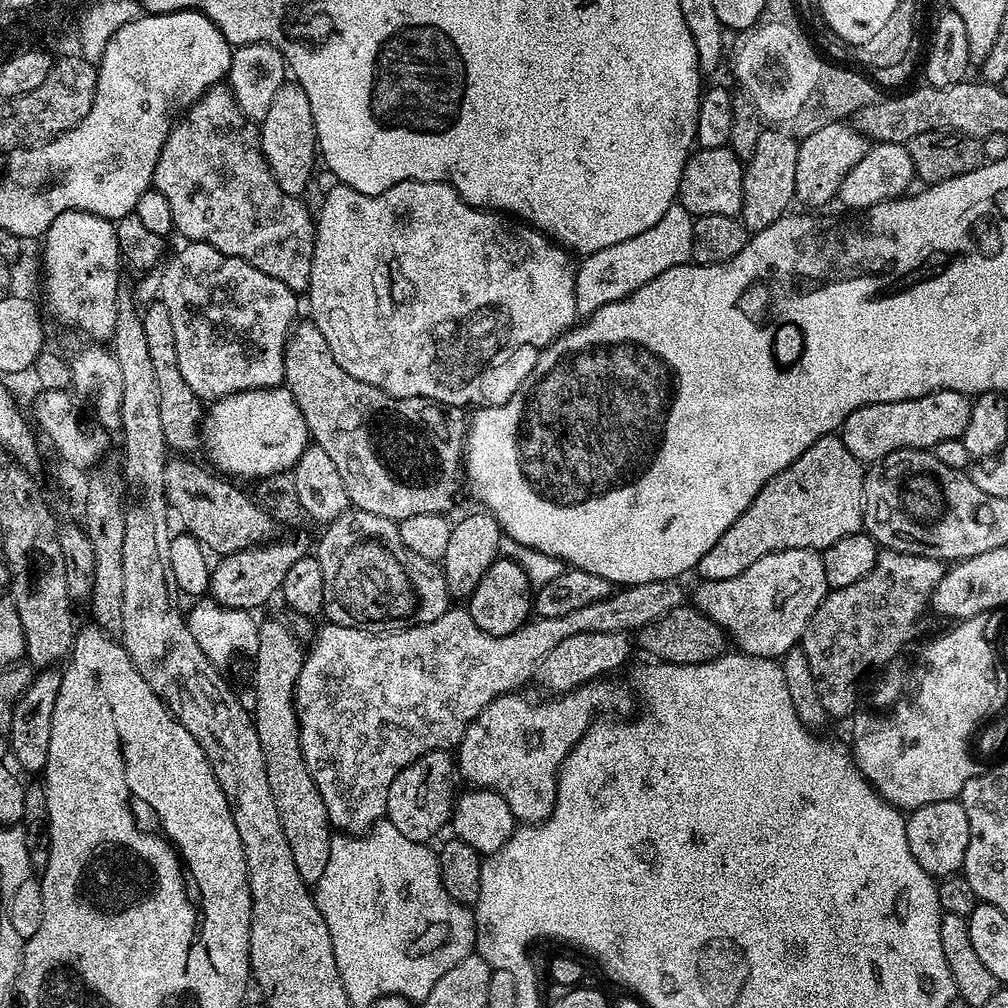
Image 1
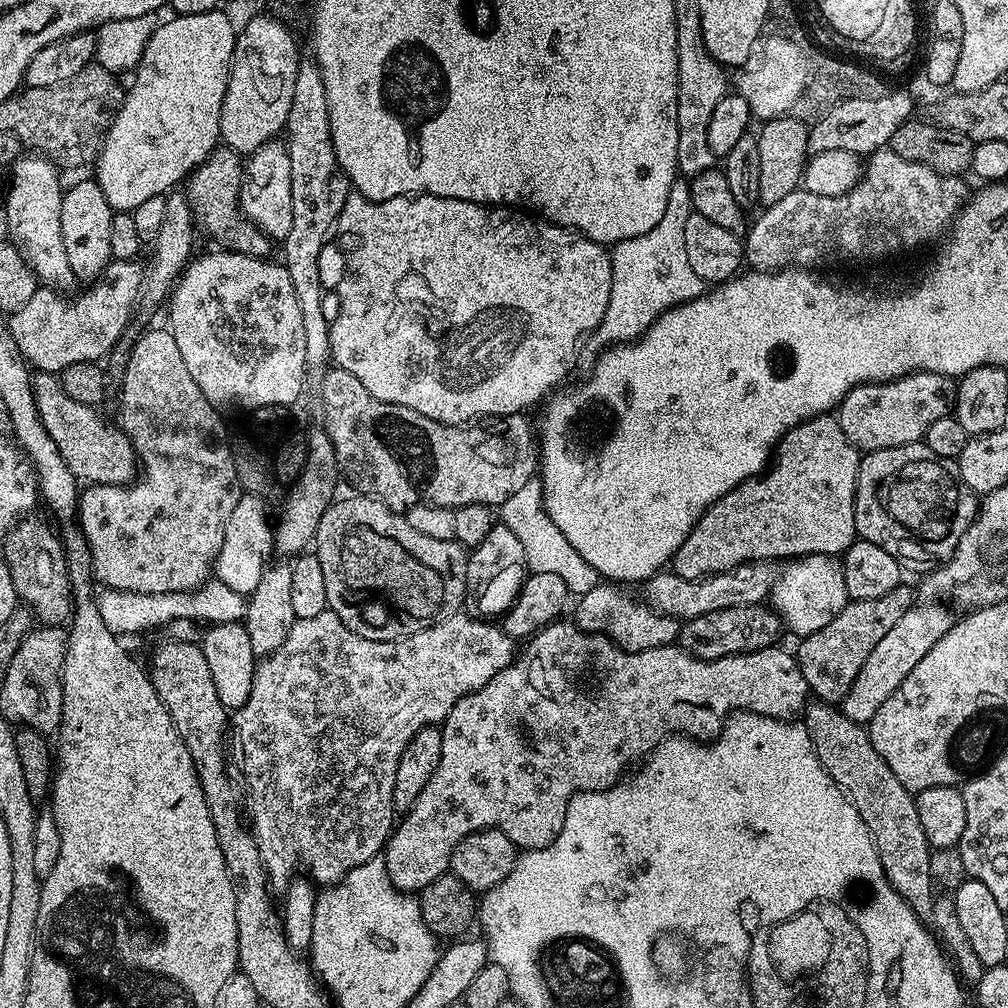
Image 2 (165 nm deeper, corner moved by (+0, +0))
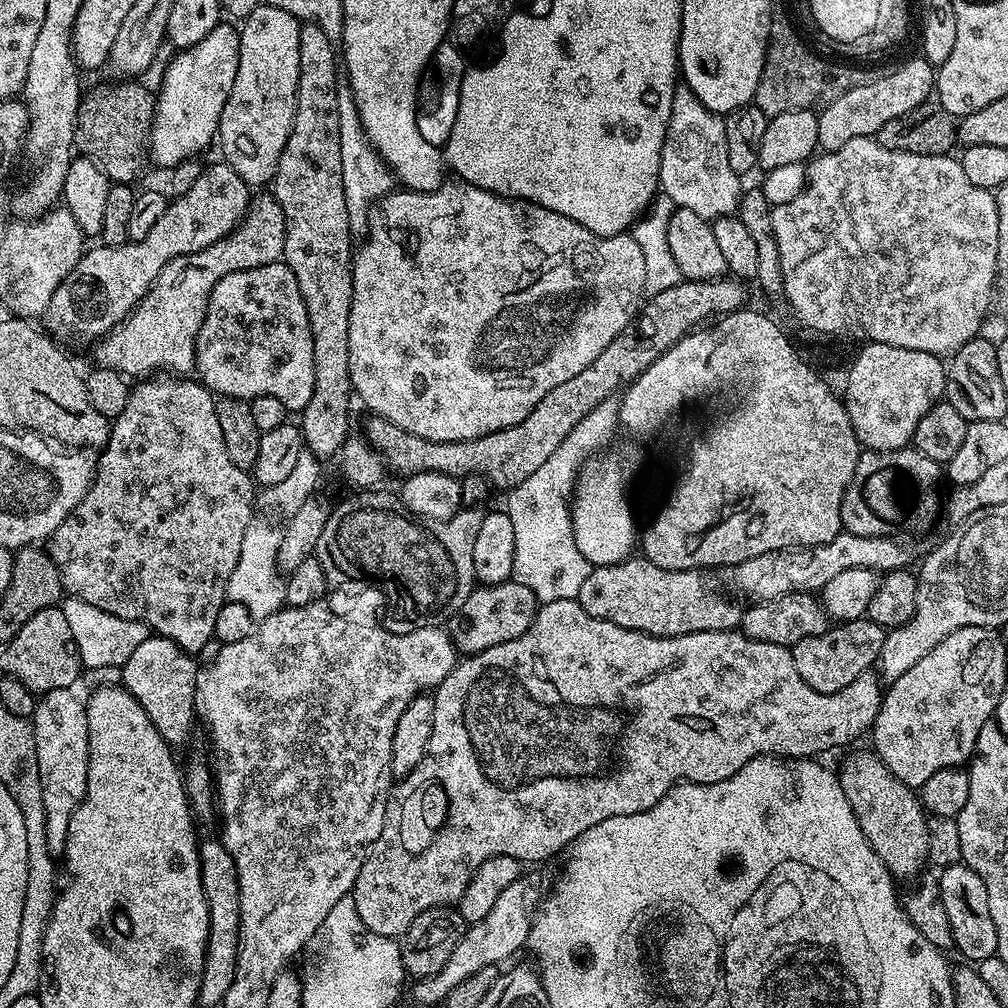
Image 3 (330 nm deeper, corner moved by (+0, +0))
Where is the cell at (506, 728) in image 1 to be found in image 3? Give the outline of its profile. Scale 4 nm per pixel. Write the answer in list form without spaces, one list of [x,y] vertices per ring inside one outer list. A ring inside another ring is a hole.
[[[577,599],[541,603],[526,634],[510,642],[502,642],[502,646],[490,646],[490,650],[465,655],[434,689],[434,728],[430,730],[430,744],[426,754],[422,762],[418,762],[418,766],[414,766],[414,770],[410,770],[410,774],[389,791],[382,834],[378,834],[378,838],[372,843],[350,893],[358,910],[358,918],[362,918],[364,925],[374,934],[403,937],[410,922],[414,922],[418,914],[431,908],[459,905],[470,878],[476,873],[478,866],[482,866],[482,862],[495,856],[509,856],[527,862],[548,860],[560,851],[561,855],[583,832],[590,830],[590,826],[606,822],[606,818],[650,810],[675,784],[722,782],[738,774],[738,770],[742,770],[742,766],[746,766],[746,762],[756,756],[819,757],[819,752],[840,748],[843,744],[858,739],[863,732],[865,735],[878,718],[884,694],[882,681],[872,670],[858,674],[858,678],[854,678],[850,686],[842,686],[842,690],[834,694],[822,694],[802,682],[802,674],[798,674],[789,649],[770,642],[750,640],[739,630],[695,632],[685,636],[651,636],[645,632],[626,630],[614,622],[594,618],[586,614],[586,610],[582,610]]]

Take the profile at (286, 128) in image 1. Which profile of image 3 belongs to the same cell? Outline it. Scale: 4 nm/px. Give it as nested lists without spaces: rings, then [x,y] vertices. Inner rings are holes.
[[[271,194],[257,195],[249,204],[244,219],[229,236],[223,236],[218,242],[214,242],[214,246],[206,246],[206,250],[174,258],[165,266],[162,274],[158,274],[156,281],[150,286],[148,293],[136,304],[136,309],[118,328],[113,328],[95,345],[95,348],[97,347],[95,363],[102,368],[113,368],[128,378],[133,378],[132,376],[144,378],[161,370],[168,374],[191,373],[196,362],[196,335],[202,326],[202,318],[208,309],[208,299],[214,286],[222,278],[226,278],[226,274],[277,263],[284,255],[285,246],[286,218],[282,214],[282,206],[278,206],[276,197]]]

